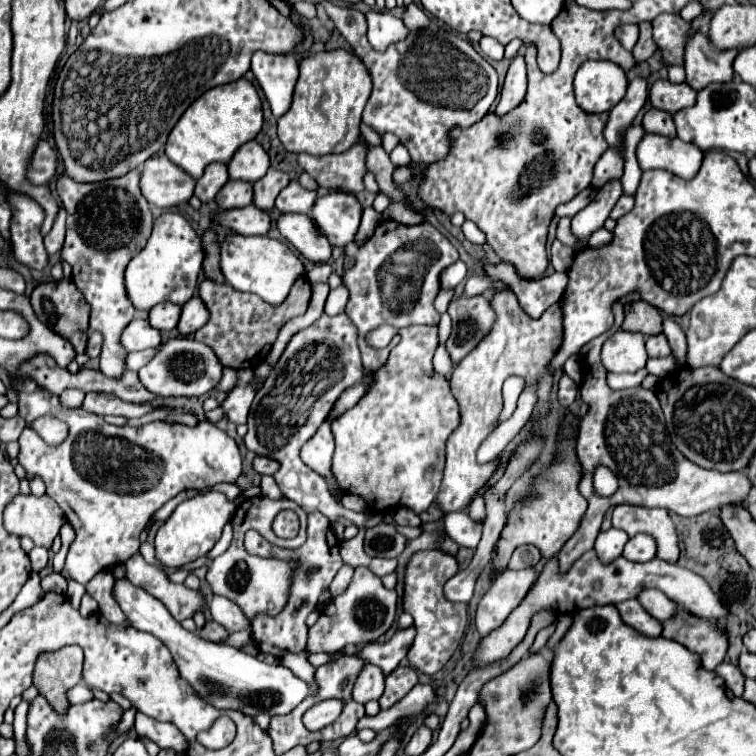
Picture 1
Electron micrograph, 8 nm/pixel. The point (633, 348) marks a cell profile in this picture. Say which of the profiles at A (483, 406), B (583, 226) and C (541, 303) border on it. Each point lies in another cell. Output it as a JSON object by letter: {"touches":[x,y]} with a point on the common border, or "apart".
{"A":"apart","B":"apart","C":"apart"}

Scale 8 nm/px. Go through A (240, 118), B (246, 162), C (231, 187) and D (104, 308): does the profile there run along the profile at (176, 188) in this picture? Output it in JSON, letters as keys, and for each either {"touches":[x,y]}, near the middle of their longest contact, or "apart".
{"A":{"touches":[178,166]},"B":"apart","C":"apart","D":{"touches":[141,190]}}

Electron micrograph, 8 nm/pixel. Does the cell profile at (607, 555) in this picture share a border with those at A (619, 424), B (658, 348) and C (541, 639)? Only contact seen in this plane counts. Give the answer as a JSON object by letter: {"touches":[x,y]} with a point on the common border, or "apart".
{"A":{"touches":[594,539]},"B":"apart","C":"apart"}

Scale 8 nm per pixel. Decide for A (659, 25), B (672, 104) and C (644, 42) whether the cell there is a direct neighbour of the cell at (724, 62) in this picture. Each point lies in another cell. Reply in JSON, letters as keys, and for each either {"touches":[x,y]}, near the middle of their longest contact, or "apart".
{"A":{"touches":[685,49]},"B":{"touches":[690,86]},"C":"apart"}

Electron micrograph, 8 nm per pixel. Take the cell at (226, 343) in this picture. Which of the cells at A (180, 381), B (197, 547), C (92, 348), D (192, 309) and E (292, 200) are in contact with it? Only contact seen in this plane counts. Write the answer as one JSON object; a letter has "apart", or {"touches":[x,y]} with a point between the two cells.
{"A":{"touches":[209,348]},"B":"apart","C":"apart","D":{"touches":[207,312]},"E":"apart"}

